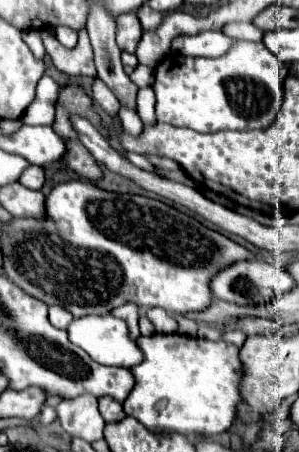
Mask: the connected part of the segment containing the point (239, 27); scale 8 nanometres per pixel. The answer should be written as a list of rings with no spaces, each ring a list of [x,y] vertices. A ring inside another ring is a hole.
[[[228,23],[224,25],[222,33],[234,39],[244,39],[244,41],[262,41],[264,37],[264,31],[256,29],[256,25],[252,23]]]

